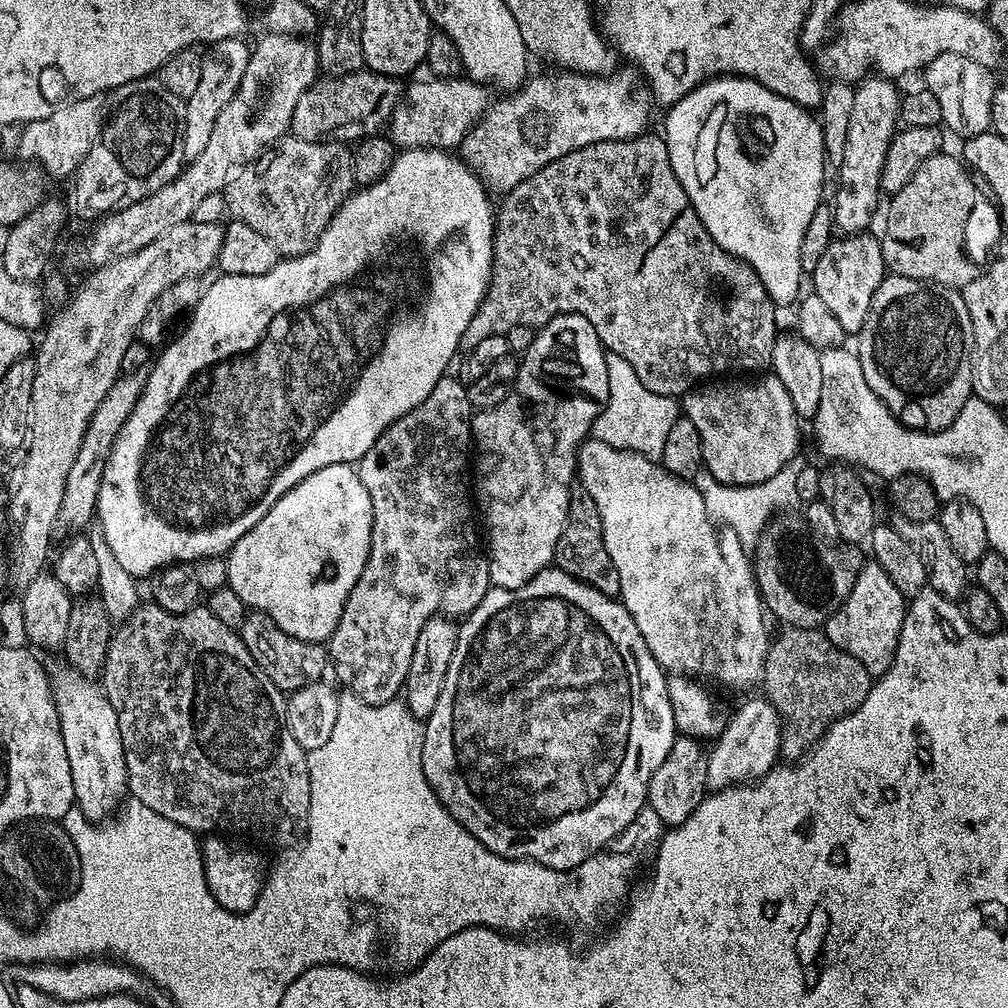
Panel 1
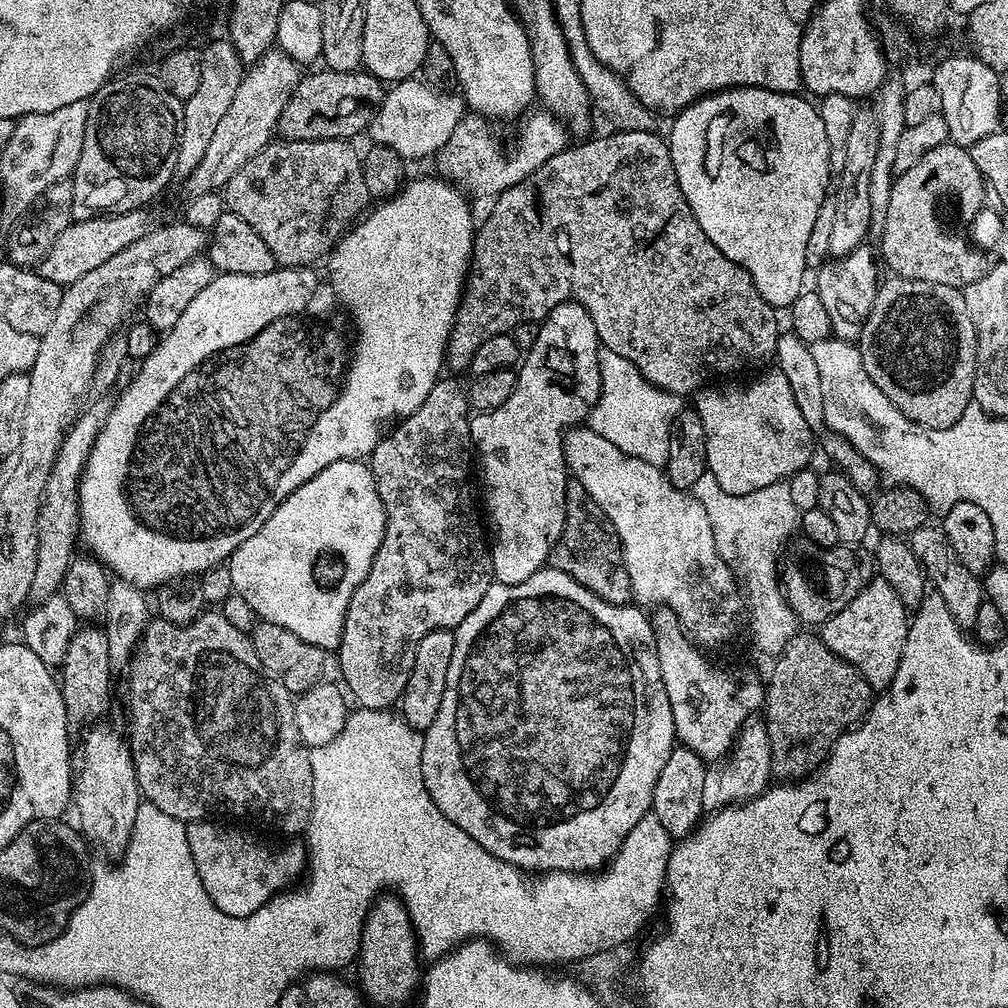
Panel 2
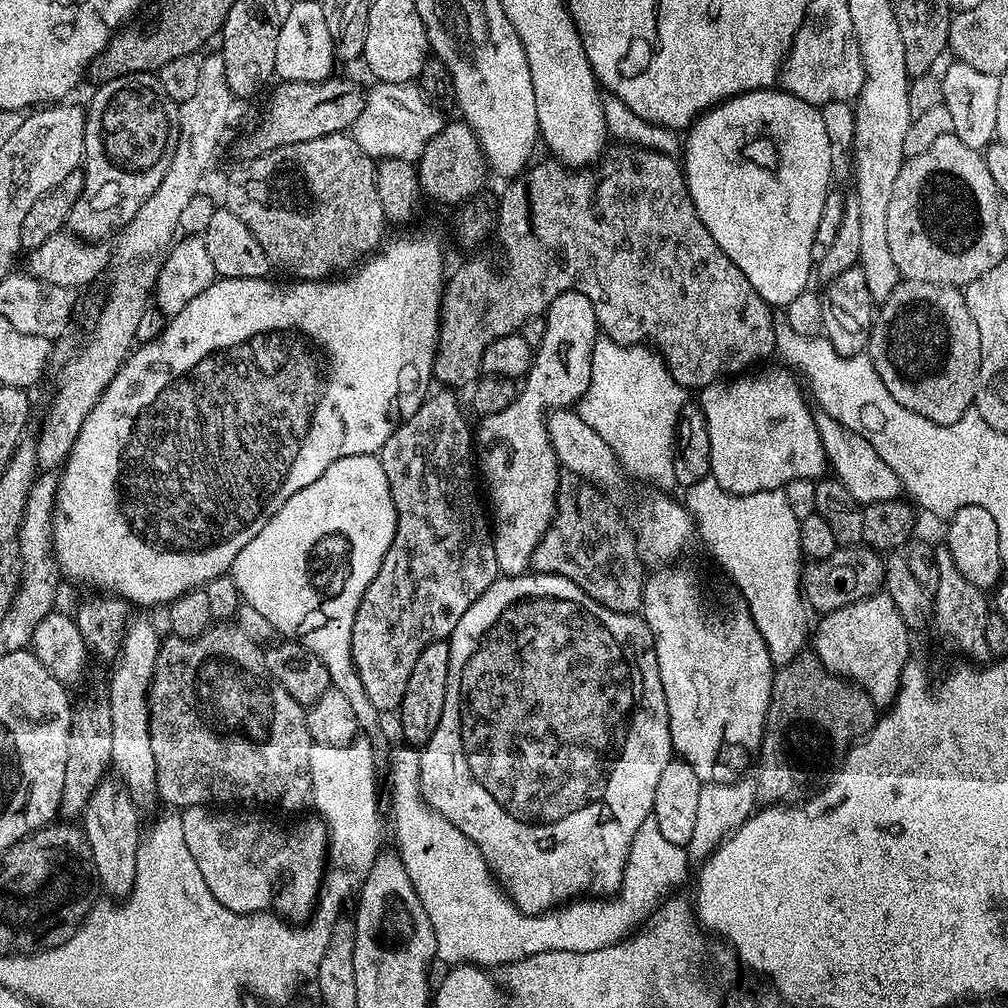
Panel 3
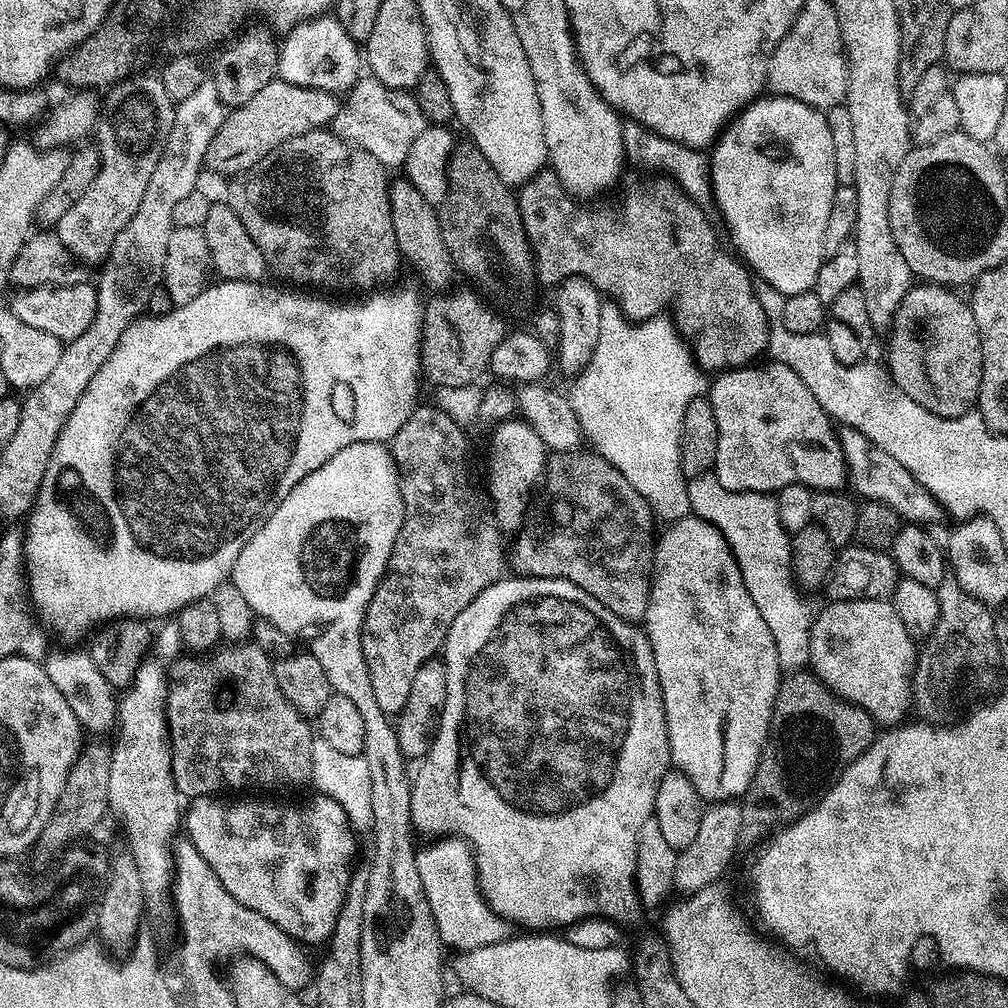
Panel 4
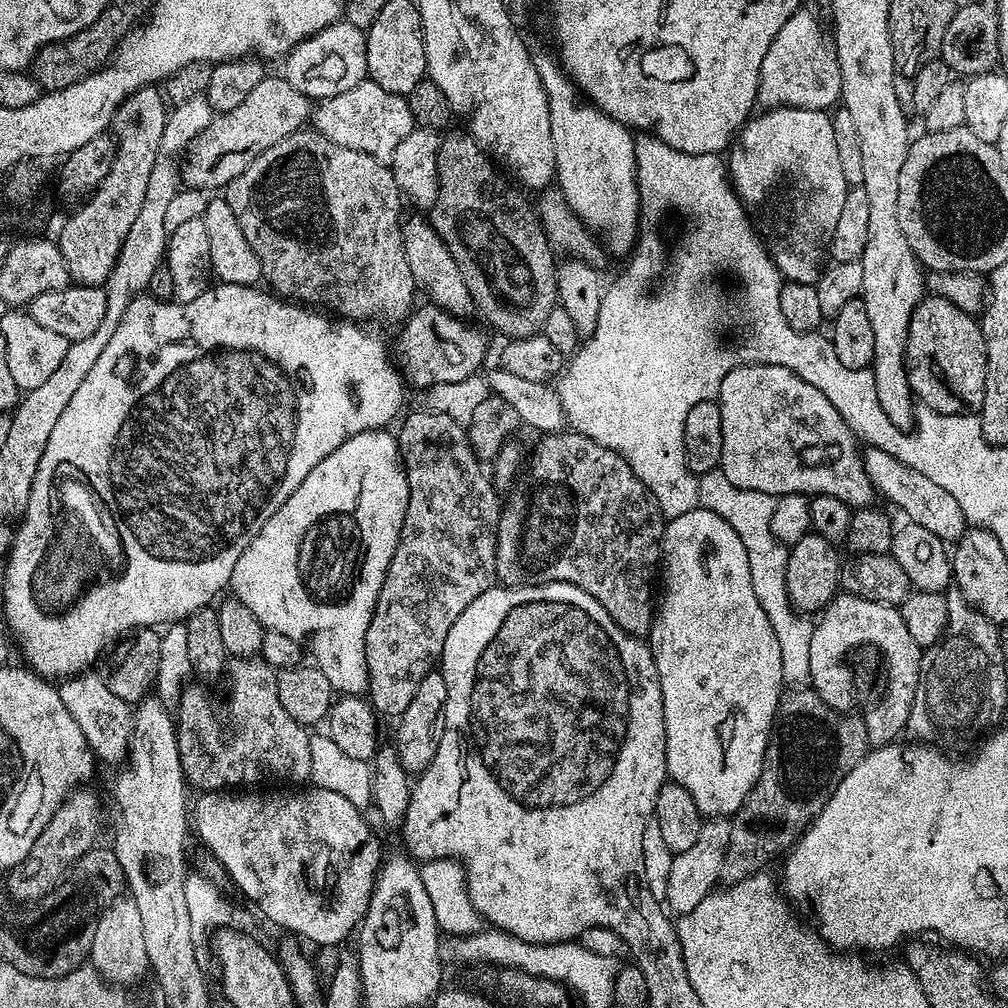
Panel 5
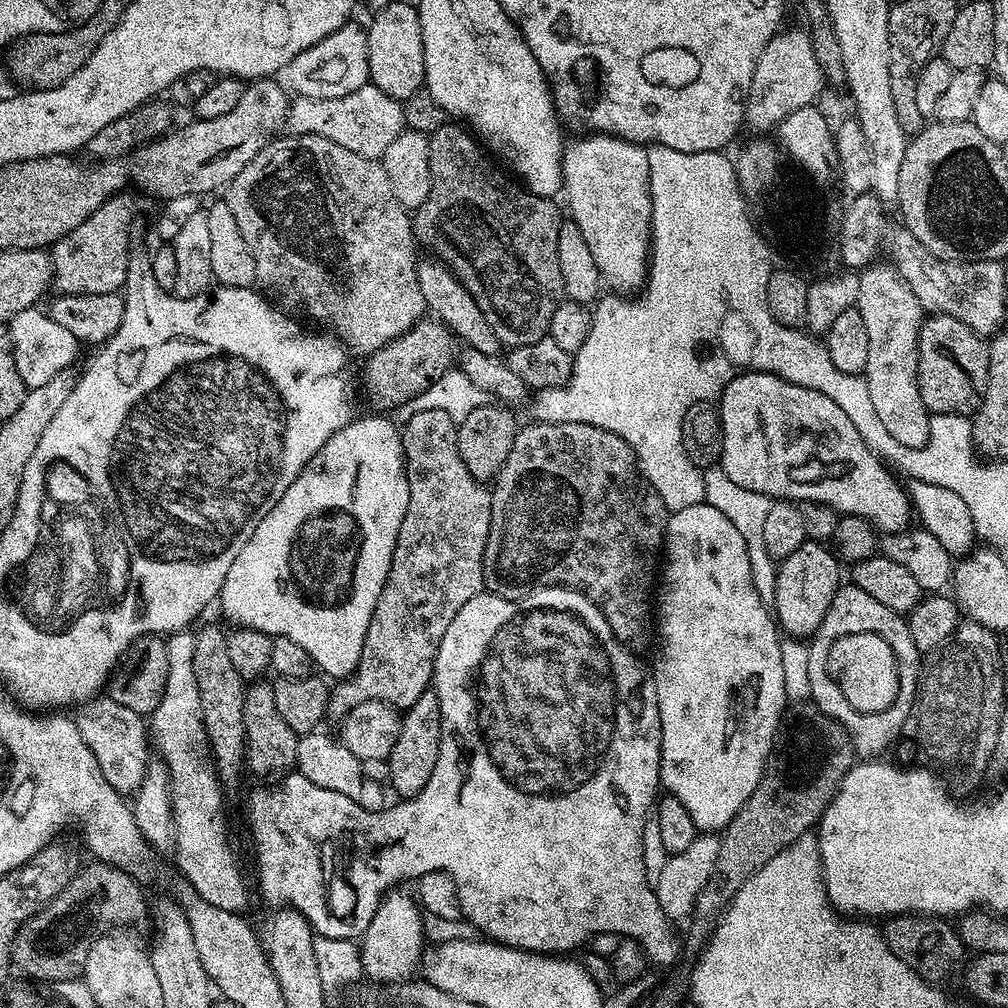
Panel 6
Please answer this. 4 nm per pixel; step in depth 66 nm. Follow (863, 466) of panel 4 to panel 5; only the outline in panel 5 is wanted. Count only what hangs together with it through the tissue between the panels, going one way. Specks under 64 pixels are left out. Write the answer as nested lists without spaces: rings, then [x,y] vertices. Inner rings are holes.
[[[868,446],[863,449],[862,455],[864,469],[872,487],[881,497],[885,496],[898,511],[904,512],[903,519],[907,523],[923,526],[930,530],[930,534],[945,542],[955,542],[964,535],[966,521],[962,506],[958,506],[958,502],[948,491],[942,490],[942,486],[937,486],[931,478],[926,478],[926,474],[918,474],[918,470],[906,466],[906,462],[898,462],[898,458],[886,454],[886,450]]]

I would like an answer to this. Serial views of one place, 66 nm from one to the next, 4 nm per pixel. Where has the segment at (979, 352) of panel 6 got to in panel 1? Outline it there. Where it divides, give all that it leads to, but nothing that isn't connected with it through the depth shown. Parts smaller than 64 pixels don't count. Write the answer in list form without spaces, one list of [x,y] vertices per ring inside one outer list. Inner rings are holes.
[[[895,274],[885,275],[884,281],[878,286],[874,298],[870,302],[870,314],[866,314],[866,322],[858,333],[857,344],[854,351],[862,362],[862,374],[874,394],[885,406],[887,406],[896,419],[905,424],[907,428],[923,430],[925,432],[940,432],[948,428],[958,418],[962,406],[966,406],[968,399],[974,394],[972,391],[972,327],[970,326],[970,314],[966,310],[966,302],[963,295],[957,289],[947,288],[941,284],[929,284],[927,280],[915,280]]]

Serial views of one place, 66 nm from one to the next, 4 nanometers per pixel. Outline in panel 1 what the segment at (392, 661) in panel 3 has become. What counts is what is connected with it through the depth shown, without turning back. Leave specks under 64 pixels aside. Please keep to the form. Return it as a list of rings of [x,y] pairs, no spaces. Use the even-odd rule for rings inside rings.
[[[446,374],[442,377],[434,386],[434,390],[430,390],[430,394],[426,394],[426,398],[418,406],[414,406],[414,410],[410,410],[402,418],[398,418],[392,423],[382,435],[378,438],[378,442],[374,442],[374,446],[370,446],[370,450],[366,450],[366,454],[358,461],[358,471],[362,478],[362,486],[366,486],[366,494],[370,494],[370,506],[374,510],[374,522],[372,523],[372,545],[370,546],[370,554],[366,558],[366,566],[362,570],[362,574],[358,578],[358,582],[354,582],[354,590],[350,590],[350,594],[346,598],[346,606],[342,606],[342,618],[338,618],[338,626],[334,626],[334,634],[326,642],[328,649],[328,658],[330,661],[331,671],[336,671],[336,676],[345,684],[347,691],[351,695],[356,696],[362,702],[367,704],[385,704],[391,700],[397,699],[401,695],[404,683],[408,677],[408,671],[410,670],[410,658],[414,658],[414,645],[418,642],[418,634],[422,634],[422,626],[426,626],[426,622],[430,622],[434,617],[441,615],[445,618],[463,618],[469,616],[470,613],[478,606],[478,602],[482,602],[482,598],[486,598],[486,594],[489,590],[488,583],[488,557],[485,549],[482,547],[482,536],[476,533],[476,524],[478,528],[478,520],[474,515],[474,500],[470,495],[470,449],[473,447],[474,441],[472,439],[472,418],[474,415],[474,409],[470,398],[468,397],[468,390],[463,380],[457,378],[455,375]]]

